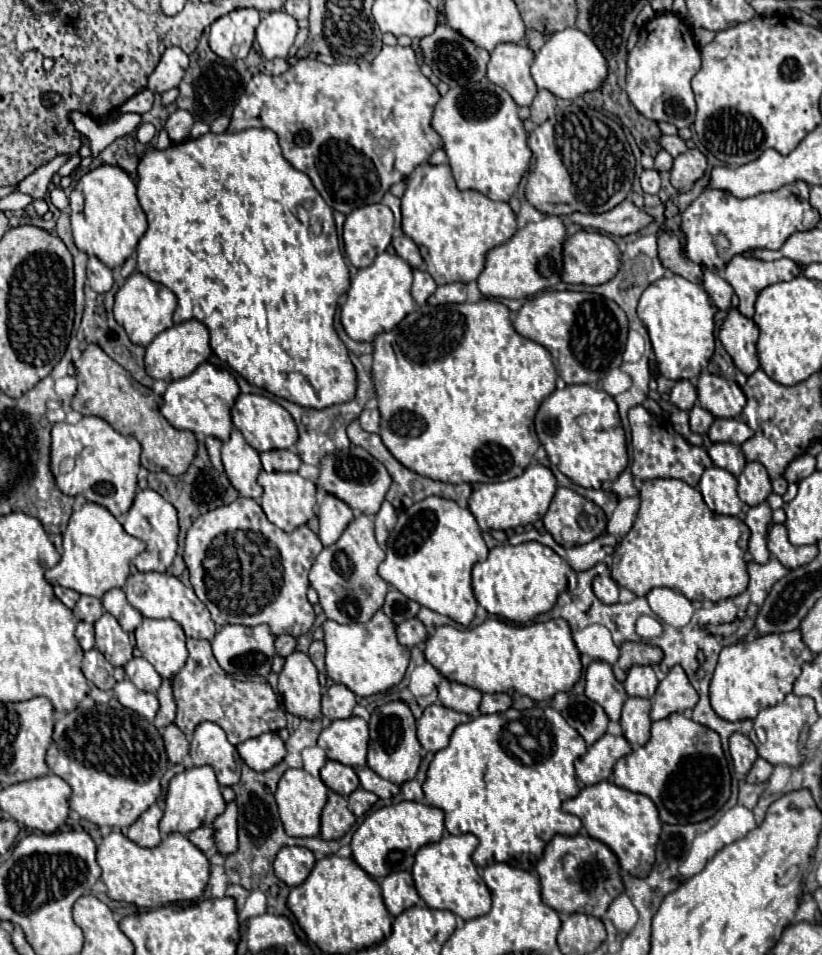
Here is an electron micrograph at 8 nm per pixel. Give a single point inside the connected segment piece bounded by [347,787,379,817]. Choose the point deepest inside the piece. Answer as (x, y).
(360, 801)

